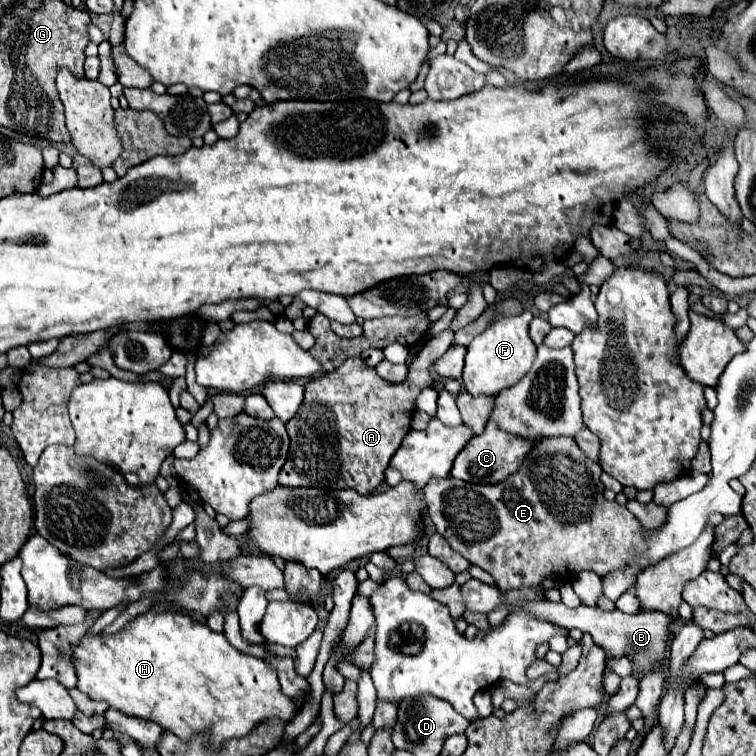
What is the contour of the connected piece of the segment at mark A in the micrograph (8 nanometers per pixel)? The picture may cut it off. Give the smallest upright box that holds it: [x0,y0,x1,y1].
[278,328,454,494]

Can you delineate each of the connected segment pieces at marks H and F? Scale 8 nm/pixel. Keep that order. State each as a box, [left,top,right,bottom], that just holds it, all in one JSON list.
[[72,610,296,748],[462,310,536,396]]

